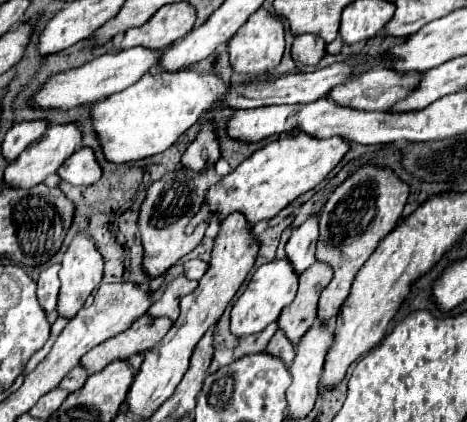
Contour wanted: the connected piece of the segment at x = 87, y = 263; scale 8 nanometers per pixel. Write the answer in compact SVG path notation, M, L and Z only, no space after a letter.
M77 231L71 245L65 251L63 257L63 265L59 271L59 279L61 279L61 291L59 291L59 315L65 317L75 317L75 313L85 305L85 299L93 293L93 289L101 283L103 277L103 255L99 253L95 239L91 239L91 235L85 231Z

